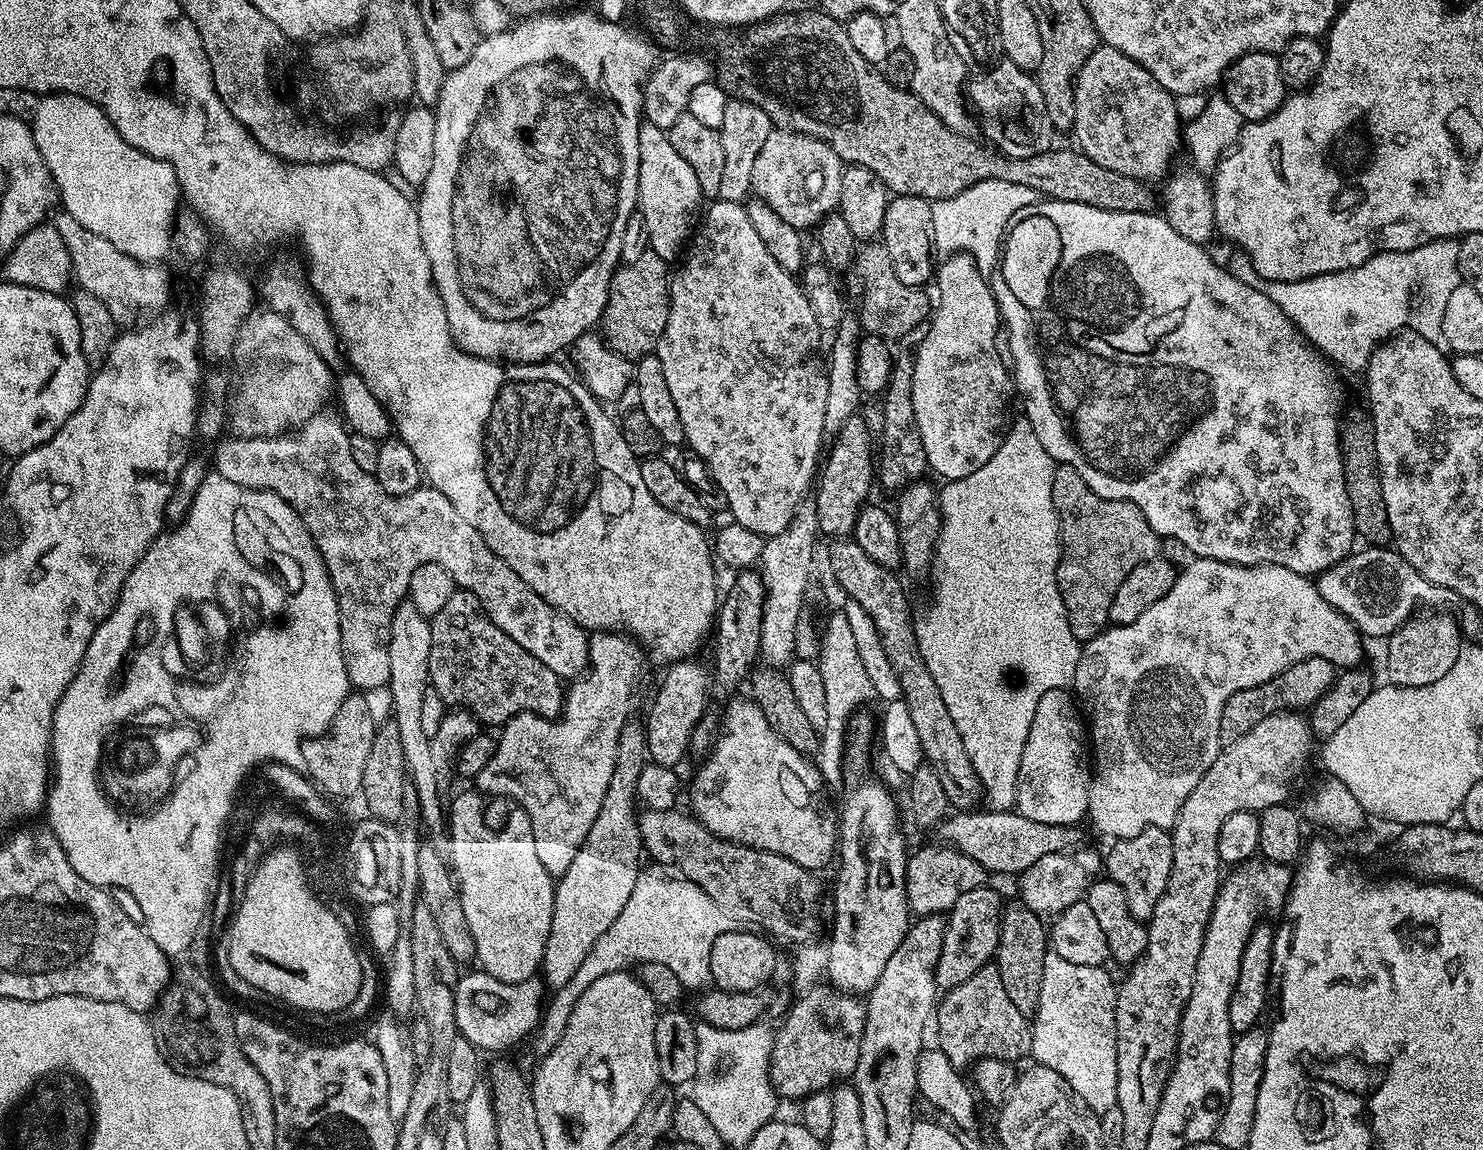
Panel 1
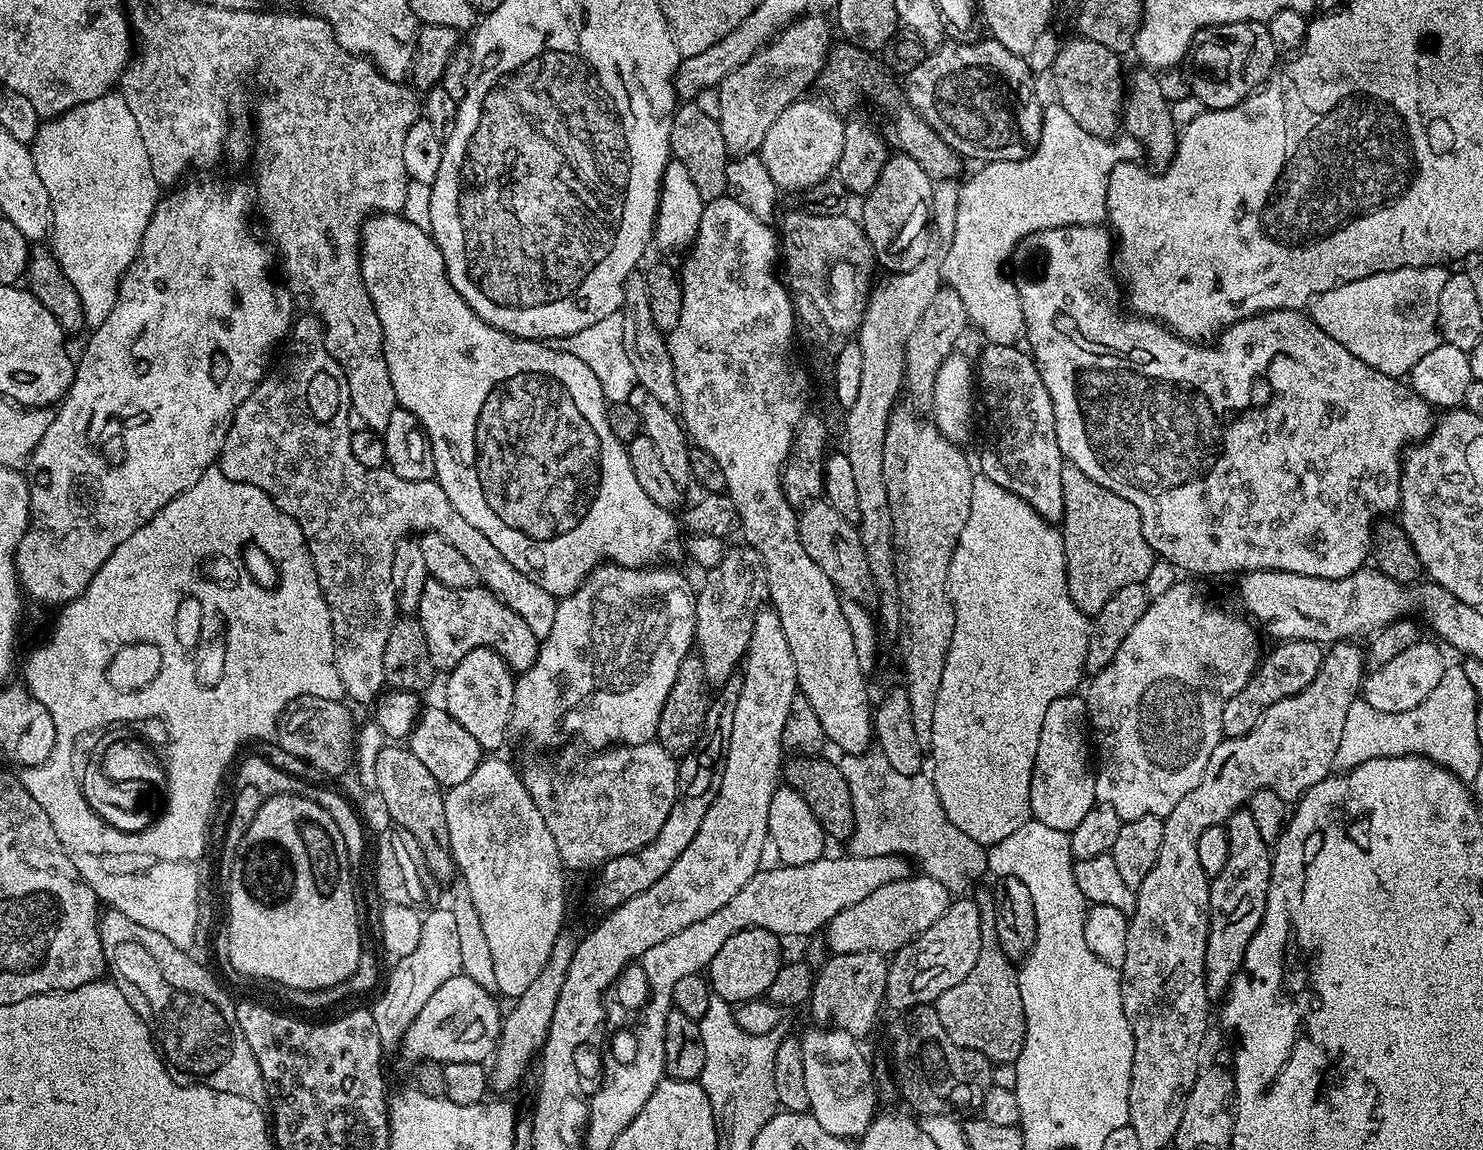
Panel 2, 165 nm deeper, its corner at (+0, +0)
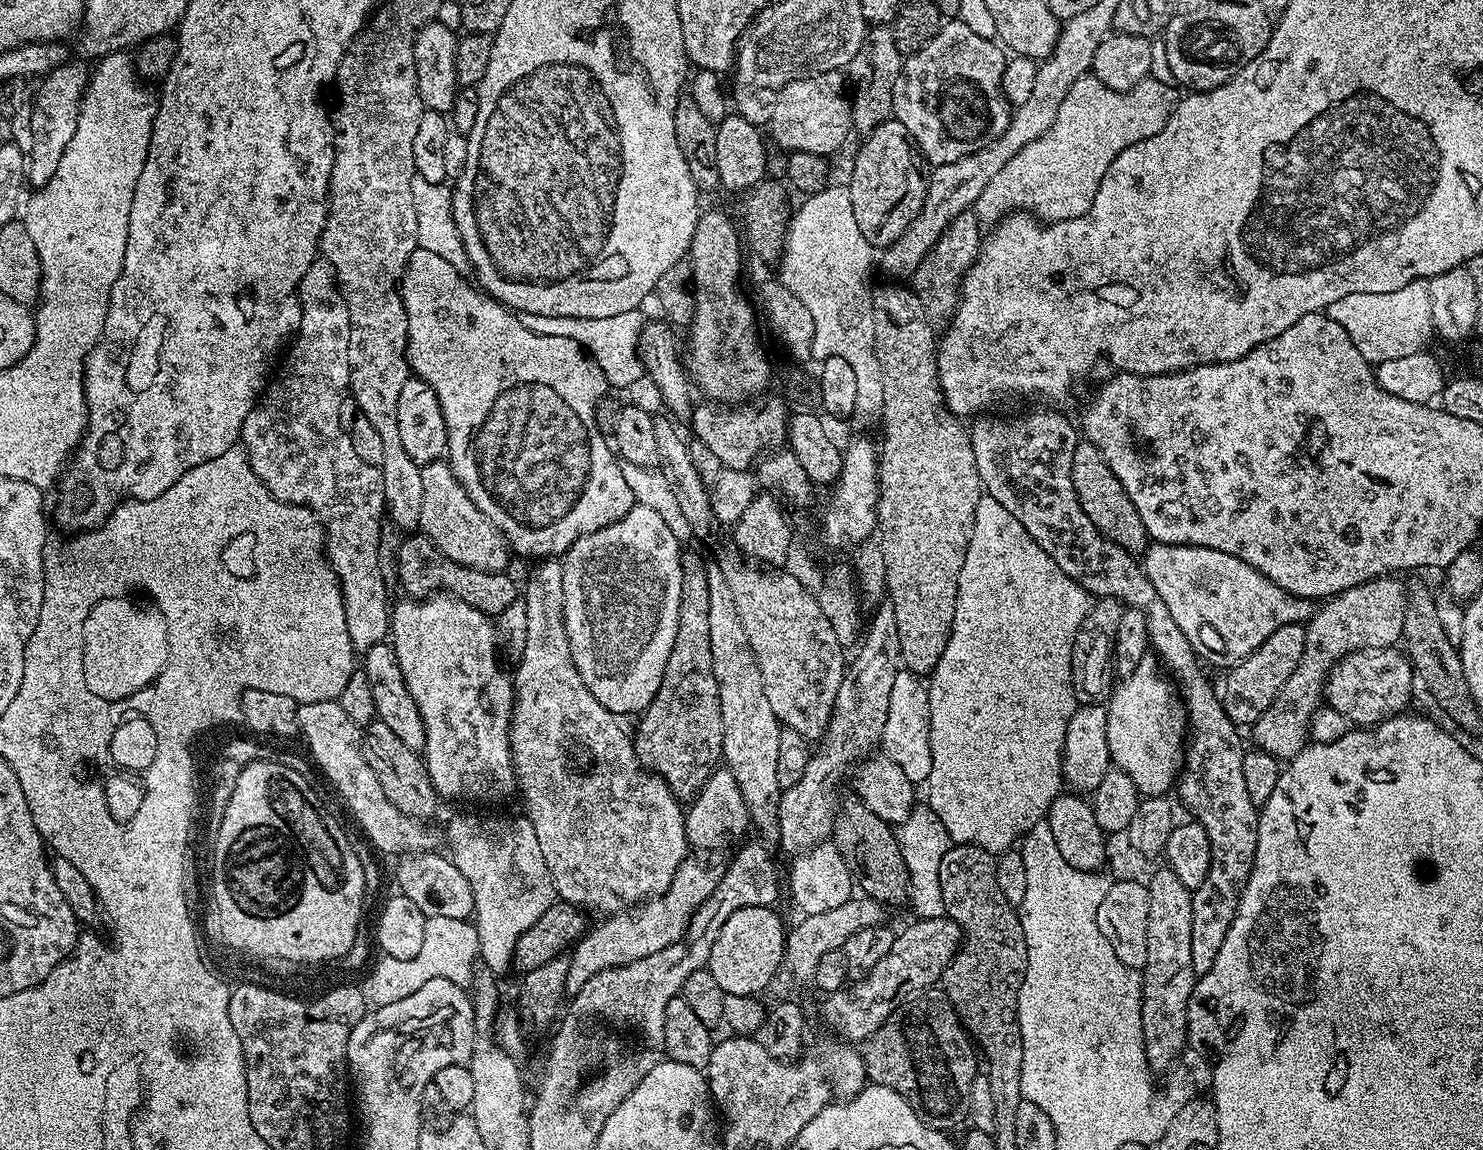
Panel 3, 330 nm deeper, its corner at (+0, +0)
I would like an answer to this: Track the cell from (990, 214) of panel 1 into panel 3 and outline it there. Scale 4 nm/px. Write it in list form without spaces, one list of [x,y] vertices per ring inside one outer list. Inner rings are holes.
[[[1091,74],[1078,78],[1078,82],[1066,90],[1066,98],[1062,98],[1062,106],[1058,106],[1054,126],[1050,126],[1042,138],[1022,146],[1022,150],[1018,150],[1018,154],[1014,154],[1014,158],[1010,158],[1010,162],[1006,162],[1006,166],[990,178],[990,182],[986,182],[986,190],[978,194],[974,205],[976,215],[985,225],[992,226],[1017,210],[1031,212],[1044,222],[1070,220],[1086,214],[1094,202],[1094,194],[1098,194],[1098,186],[1106,170],[1110,170],[1110,162],[1114,162],[1122,150],[1134,146],[1134,142],[1154,138],[1154,134],[1166,126],[1176,108],[1177,99],[1178,92],[1173,85],[1158,82],[1151,74],[1129,92],[1110,90],[1110,86],[1098,82],[1098,78]]]

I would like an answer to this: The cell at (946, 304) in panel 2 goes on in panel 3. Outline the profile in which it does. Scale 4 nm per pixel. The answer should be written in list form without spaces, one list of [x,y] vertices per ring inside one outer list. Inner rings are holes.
[[[969,210],[958,214],[950,226],[934,242],[934,246],[922,258],[915,272],[910,277],[910,287],[916,296],[926,306],[929,316],[936,322],[947,322],[956,313],[960,305],[960,288],[964,285],[964,276],[972,269],[973,262],[978,258],[982,243],[982,221],[975,211]]]

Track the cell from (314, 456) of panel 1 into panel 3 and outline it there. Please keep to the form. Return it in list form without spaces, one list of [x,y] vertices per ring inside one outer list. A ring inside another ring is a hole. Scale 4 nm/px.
[[[323,258],[315,260],[310,266],[310,270],[306,270],[306,274],[302,274],[302,282],[298,286],[296,293],[300,296],[300,327],[291,341],[290,347],[287,349],[287,352],[289,351],[288,357],[286,357],[287,352],[283,357],[283,360],[285,359],[284,365],[282,365],[282,360],[279,367],[275,369],[274,375],[269,379],[268,386],[264,389],[260,399],[257,400],[256,405],[250,410],[250,414],[244,423],[244,428],[240,432],[240,440],[242,441],[243,448],[246,450],[248,461],[254,470],[254,474],[258,474],[258,478],[266,486],[266,490],[270,490],[270,494],[274,494],[274,498],[278,498],[283,504],[300,504],[304,508],[309,508],[320,519],[320,525],[324,528],[328,562],[332,565],[332,569],[338,578],[340,589],[342,590],[342,602],[346,610],[346,630],[350,630],[350,642],[353,649],[357,653],[363,654],[368,652],[375,644],[385,643],[386,637],[390,632],[390,599],[388,600],[390,589],[382,582],[382,570],[378,570],[380,526],[386,520],[382,474],[379,468],[370,466],[370,462],[362,462],[362,458],[358,458],[354,446],[350,446],[350,438],[348,437],[345,421],[340,421],[340,411],[344,408],[344,396],[346,400],[350,392],[350,370],[352,369],[348,361],[350,310],[346,306],[346,298],[342,298],[342,294],[340,293],[334,266],[330,266],[328,261]]]

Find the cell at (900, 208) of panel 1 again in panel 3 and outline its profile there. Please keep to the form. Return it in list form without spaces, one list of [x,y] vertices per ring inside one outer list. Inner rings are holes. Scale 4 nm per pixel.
[[[894,118],[882,122],[861,140],[864,141],[852,160],[852,177],[846,181],[846,187],[863,237],[873,249],[883,250],[902,238],[918,210],[922,210],[928,189],[926,161],[910,130]]]

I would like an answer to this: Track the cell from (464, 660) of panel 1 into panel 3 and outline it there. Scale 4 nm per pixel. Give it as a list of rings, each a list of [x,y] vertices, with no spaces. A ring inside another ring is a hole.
[[[423,534],[405,535],[400,541],[396,561],[400,588],[408,591],[405,593],[412,598],[423,598],[437,592],[447,592],[449,596],[462,598],[462,602],[482,610],[487,616],[496,618],[518,596],[518,584],[511,580],[508,572],[487,572],[474,570],[470,566],[462,566],[446,558],[446,554],[442,554],[442,550],[434,546],[432,539]]]

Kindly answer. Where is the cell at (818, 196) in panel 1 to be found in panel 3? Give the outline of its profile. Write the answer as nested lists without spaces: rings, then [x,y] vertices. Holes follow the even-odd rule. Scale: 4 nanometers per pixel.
[[[843,71],[838,72],[815,72],[812,76],[803,76],[794,82],[790,82],[782,91],[776,93],[772,117],[766,125],[770,133],[770,140],[778,147],[784,148],[785,153],[805,152],[806,154],[822,154],[831,157],[844,144],[848,132],[853,131],[852,126],[852,102],[850,88],[846,83]]]

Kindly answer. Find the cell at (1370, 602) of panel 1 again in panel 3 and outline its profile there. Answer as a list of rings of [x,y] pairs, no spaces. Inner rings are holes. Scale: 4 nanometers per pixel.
[[[1149,543],[1142,553],[1144,573],[1154,582],[1154,590],[1158,590],[1158,598],[1166,602],[1174,622],[1178,622],[1178,630],[1182,630],[1189,638],[1196,638],[1200,628],[1208,627],[1216,631],[1220,644],[1233,661],[1245,660],[1251,652],[1258,650],[1278,626],[1304,624],[1311,620],[1314,611],[1313,601],[1304,600],[1301,596],[1292,596],[1282,586],[1270,582],[1254,566],[1242,562],[1242,558],[1234,558],[1234,554],[1226,554],[1222,550],[1199,548],[1189,544],[1157,544]]]

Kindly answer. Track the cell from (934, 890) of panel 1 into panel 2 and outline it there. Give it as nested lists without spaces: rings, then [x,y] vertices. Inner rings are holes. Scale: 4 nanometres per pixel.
[[[913,874],[904,880],[878,886],[874,894],[866,894],[862,902],[854,902],[854,906],[834,914],[834,918],[828,921],[828,952],[838,955],[858,951],[894,954],[914,937],[930,930],[930,926],[946,914],[949,903],[946,886],[925,874]]]

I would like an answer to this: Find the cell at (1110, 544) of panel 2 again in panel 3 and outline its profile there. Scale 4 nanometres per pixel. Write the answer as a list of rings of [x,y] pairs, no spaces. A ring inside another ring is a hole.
[[[1081,439],[1074,450],[1073,476],[1074,490],[1078,494],[1078,502],[1082,510],[1086,510],[1086,518],[1098,526],[1098,530],[1106,538],[1110,538],[1118,546],[1133,554],[1143,553],[1150,543],[1150,537],[1134,502],[1130,502],[1130,494],[1118,482],[1118,476],[1102,458],[1102,450],[1089,440]]]

